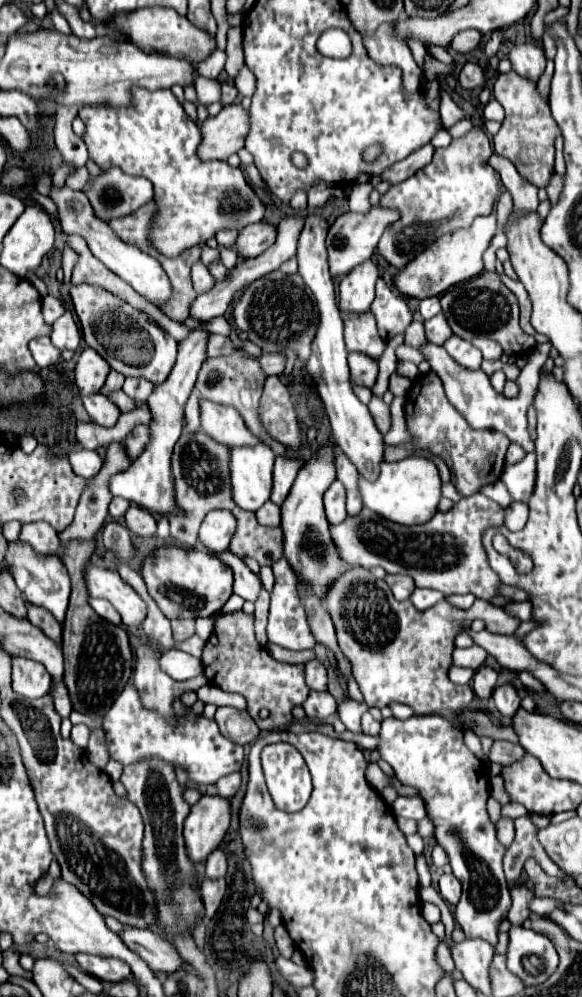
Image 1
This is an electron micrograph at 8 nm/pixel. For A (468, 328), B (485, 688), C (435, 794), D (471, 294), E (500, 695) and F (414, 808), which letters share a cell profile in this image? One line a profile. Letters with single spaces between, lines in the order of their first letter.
A D
B
C
E
F

